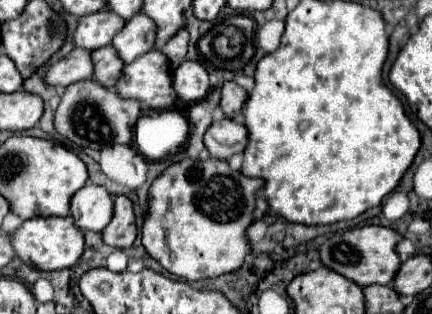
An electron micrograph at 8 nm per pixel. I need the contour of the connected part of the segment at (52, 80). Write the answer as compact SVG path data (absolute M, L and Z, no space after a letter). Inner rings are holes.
M72 50L44 72L44 82L48 86L68 86L88 78L92 78L90 52L82 50Z

